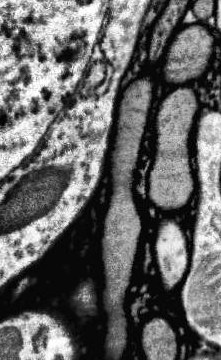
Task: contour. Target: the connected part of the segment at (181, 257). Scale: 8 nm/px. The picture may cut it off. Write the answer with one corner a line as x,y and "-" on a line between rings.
170,217
162,219
154,239
154,257
162,289
172,293
188,271
188,241
184,229

